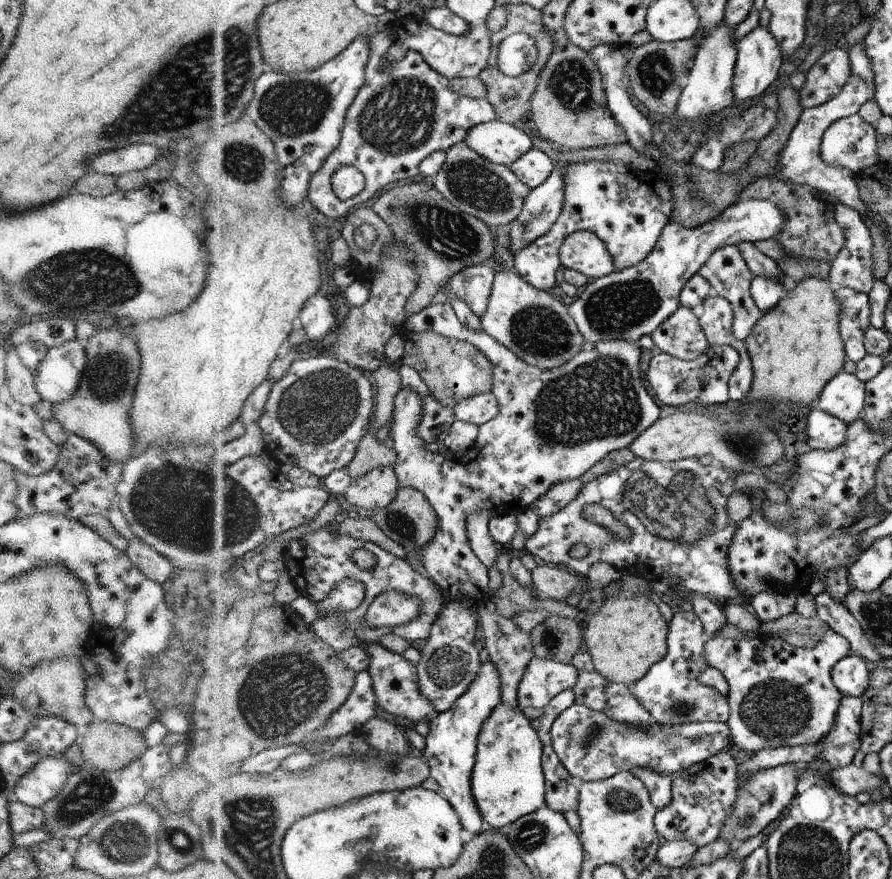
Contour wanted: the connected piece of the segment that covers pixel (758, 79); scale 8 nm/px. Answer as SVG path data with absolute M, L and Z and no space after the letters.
M761 23L742 40L737 40L737 64L733 74L733 98L736 102L748 102L754 98L761 98L762 94L768 90L768 86L778 78L782 56L778 40L768 26L762 26Z

